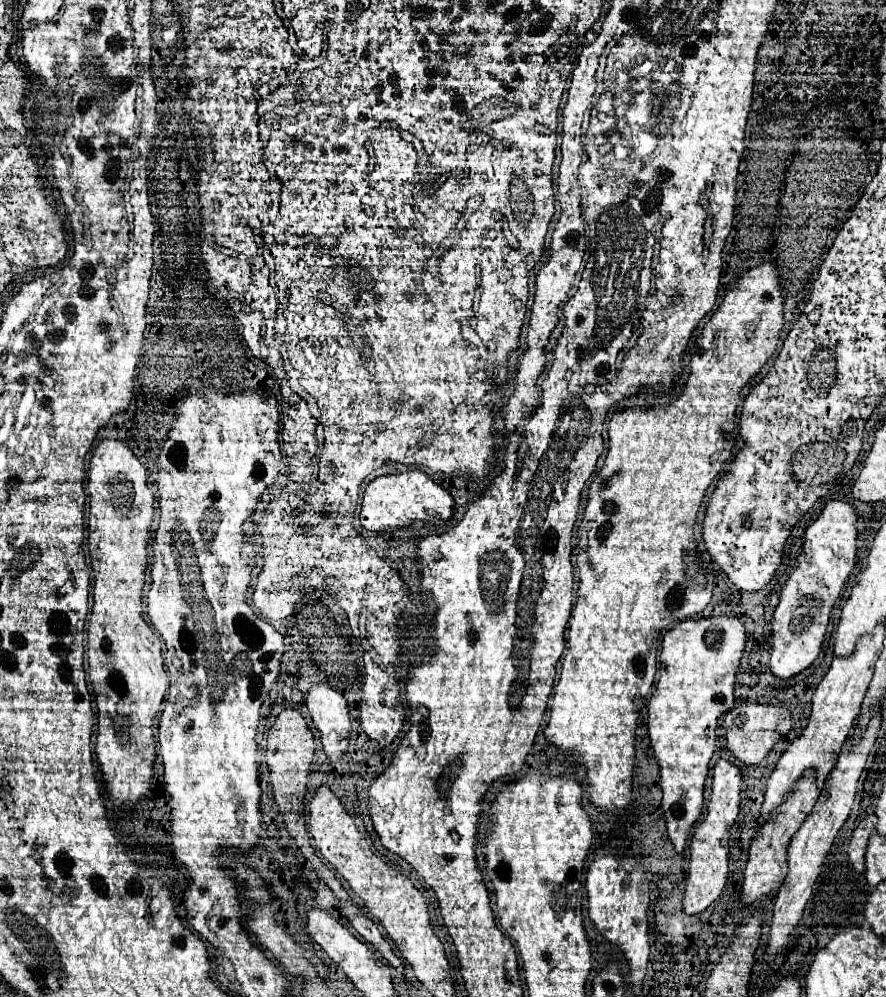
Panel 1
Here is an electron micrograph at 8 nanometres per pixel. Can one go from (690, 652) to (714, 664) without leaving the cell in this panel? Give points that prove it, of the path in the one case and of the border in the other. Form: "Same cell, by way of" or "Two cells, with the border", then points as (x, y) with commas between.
Same cell, by way of (704, 655)

